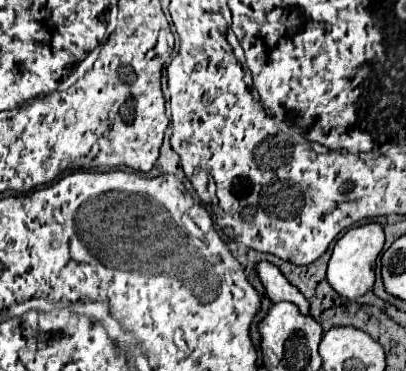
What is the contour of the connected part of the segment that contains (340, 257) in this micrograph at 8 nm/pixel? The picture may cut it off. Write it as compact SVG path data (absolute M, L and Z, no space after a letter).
M370 222L364 226L350 228L334 246L332 258L328 262L328 282L344 298L356 300L374 286L374 268L376 260L384 248L384 230L380 224Z

